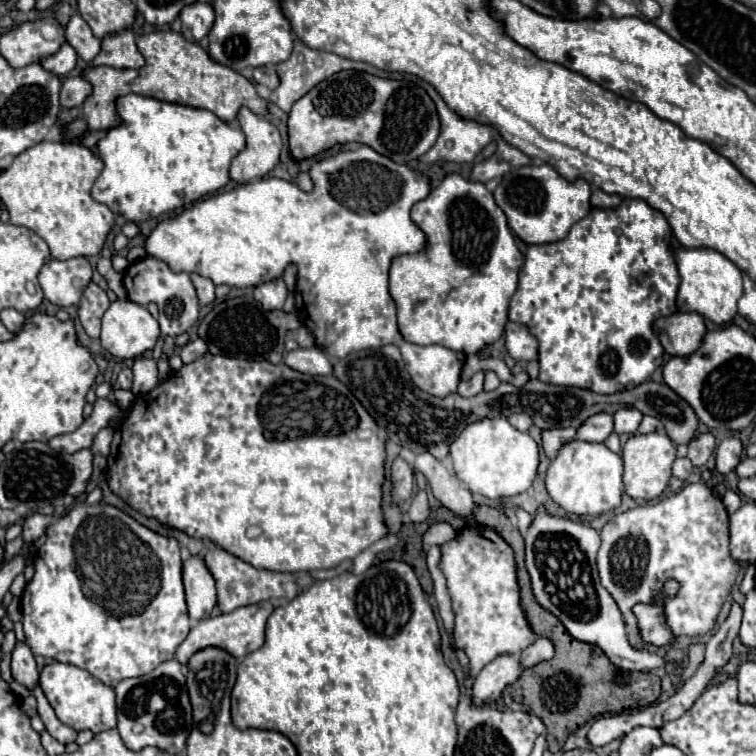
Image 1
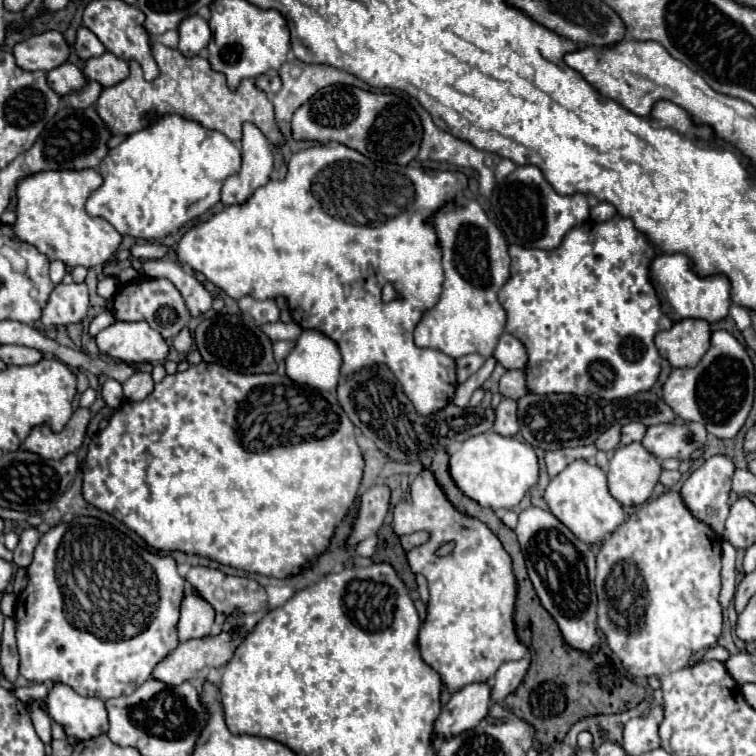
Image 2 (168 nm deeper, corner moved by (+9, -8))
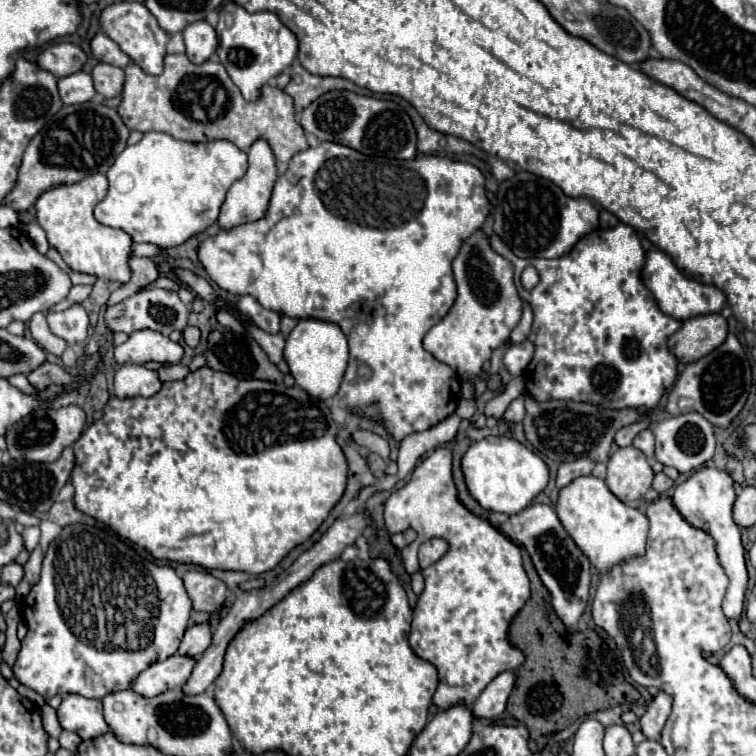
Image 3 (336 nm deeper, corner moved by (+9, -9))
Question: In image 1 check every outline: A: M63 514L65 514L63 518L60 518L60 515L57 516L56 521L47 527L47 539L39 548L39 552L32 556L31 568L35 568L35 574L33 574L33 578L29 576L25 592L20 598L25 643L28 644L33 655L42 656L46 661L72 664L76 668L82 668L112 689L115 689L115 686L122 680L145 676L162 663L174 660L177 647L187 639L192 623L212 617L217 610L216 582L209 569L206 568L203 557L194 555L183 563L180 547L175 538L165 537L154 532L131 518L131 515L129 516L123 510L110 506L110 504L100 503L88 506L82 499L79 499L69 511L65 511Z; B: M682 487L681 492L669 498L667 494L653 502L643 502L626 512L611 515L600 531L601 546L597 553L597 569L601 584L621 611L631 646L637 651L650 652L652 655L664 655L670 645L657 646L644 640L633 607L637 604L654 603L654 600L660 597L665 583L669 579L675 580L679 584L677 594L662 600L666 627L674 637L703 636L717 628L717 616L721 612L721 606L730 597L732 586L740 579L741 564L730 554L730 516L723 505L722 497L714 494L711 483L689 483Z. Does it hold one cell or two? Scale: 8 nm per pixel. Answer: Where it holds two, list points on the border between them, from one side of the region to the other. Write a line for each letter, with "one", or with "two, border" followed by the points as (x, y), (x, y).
A: two, border (183, 563), (181, 579), (187, 614), (192, 622)
B: one

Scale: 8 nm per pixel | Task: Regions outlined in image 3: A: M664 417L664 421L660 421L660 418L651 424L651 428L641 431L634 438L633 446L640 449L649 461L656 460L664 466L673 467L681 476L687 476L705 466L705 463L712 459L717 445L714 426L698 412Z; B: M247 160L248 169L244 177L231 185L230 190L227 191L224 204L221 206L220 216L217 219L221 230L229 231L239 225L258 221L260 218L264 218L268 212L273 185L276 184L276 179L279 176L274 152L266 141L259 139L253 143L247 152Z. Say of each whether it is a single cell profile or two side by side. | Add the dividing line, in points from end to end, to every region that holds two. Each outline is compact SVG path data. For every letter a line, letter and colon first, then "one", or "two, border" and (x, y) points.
A: two, border (651, 428), (650, 430), (654, 438), (654, 459)
B: one

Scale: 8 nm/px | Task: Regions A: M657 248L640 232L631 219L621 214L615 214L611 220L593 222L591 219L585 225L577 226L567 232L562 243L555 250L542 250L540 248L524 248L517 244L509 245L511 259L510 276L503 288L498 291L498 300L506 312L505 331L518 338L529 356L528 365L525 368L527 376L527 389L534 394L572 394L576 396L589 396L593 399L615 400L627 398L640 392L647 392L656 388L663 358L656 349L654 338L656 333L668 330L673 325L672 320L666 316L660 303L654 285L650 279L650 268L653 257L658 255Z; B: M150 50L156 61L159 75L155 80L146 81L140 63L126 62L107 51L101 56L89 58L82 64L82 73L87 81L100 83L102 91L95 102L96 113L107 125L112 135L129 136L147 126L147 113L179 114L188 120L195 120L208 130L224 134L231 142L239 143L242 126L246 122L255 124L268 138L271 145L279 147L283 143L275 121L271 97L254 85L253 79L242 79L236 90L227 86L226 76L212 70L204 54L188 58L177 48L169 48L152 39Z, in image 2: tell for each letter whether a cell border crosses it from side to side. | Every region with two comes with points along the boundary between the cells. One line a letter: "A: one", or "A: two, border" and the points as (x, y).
A: one
B: two, border (129, 63), (128, 74), (124, 79), (112, 85), (104, 85), (102, 87)

